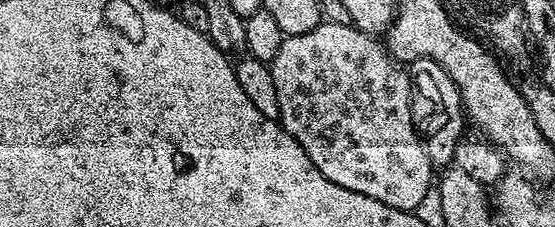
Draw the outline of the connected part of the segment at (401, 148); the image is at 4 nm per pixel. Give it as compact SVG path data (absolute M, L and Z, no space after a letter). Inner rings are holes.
M327 20L314 31L306 31L306 35L285 37L270 63L278 91L278 120L330 183L378 199L386 207L414 211L433 188L434 167L412 122L412 84L407 68L376 41L379 40L373 34L364 33L353 24Z

